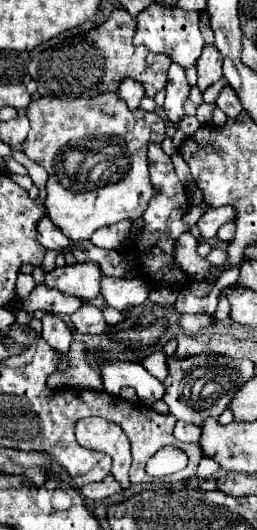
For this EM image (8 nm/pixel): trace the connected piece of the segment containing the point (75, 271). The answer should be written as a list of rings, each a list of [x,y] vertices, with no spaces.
[[[76,262],[76,264],[66,264],[62,268],[50,270],[46,274],[44,284],[64,294],[70,294],[82,300],[92,300],[100,294],[100,278],[102,278],[102,272],[96,264]]]

